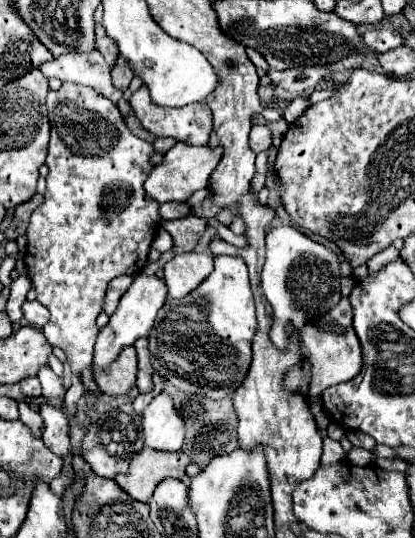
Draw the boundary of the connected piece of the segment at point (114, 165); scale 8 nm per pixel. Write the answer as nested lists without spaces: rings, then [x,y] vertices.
[[[63,83],[63,87],[59,91],[49,91],[49,95],[47,95],[47,109],[49,109],[49,121],[51,121],[51,141],[49,141],[49,155],[47,155],[49,175],[47,175],[45,201],[33,211],[29,227],[27,227],[29,245],[27,245],[27,253],[25,253],[25,265],[27,265],[29,279],[31,279],[31,283],[37,289],[37,301],[51,311],[51,319],[43,327],[43,333],[45,333],[47,341],[53,347],[59,347],[59,349],[63,349],[67,353],[67,361],[69,361],[71,371],[73,371],[71,385],[77,385],[77,383],[81,383],[79,381],[79,373],[83,369],[91,367],[91,361],[93,361],[93,347],[95,347],[95,339],[97,339],[97,333],[99,333],[99,329],[95,325],[95,319],[97,319],[97,315],[103,309],[105,289],[107,289],[109,281],[119,277],[119,275],[137,275],[137,273],[143,271],[143,267],[147,263],[147,255],[149,255],[149,249],[151,249],[151,243],[153,243],[155,233],[157,233],[157,229],[159,229],[163,219],[159,215],[159,203],[151,201],[151,197],[147,197],[147,193],[143,189],[143,181],[147,179],[147,173],[151,173],[151,169],[153,169],[151,155],[155,153],[155,149],[153,149],[151,143],[135,137],[127,129],[119,109],[117,109],[117,105],[113,101],[109,101],[107,97],[95,93],[91,87],[83,87],[83,85],[75,85],[75,83]]]

